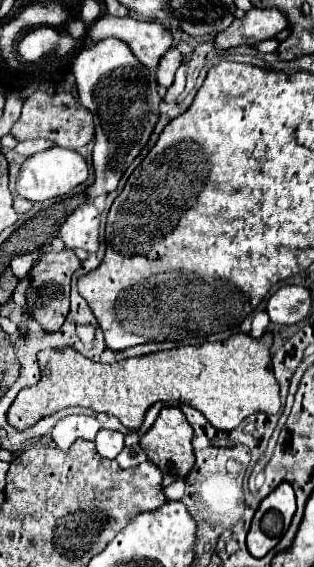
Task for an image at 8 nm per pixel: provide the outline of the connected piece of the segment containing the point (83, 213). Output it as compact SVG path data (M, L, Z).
M83 203L79 205L61 225L61 237L65 241L67 249L85 249L85 251L97 251L99 247L99 211Z

